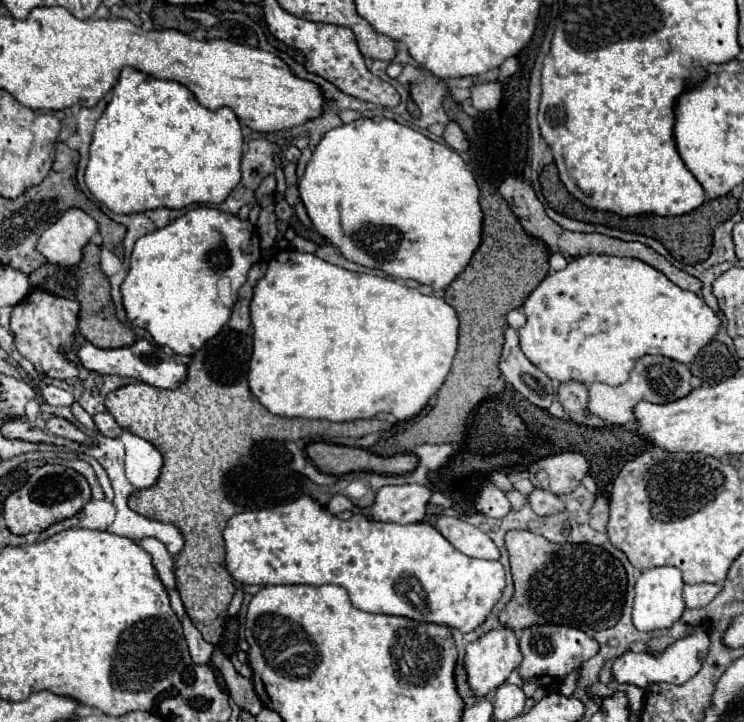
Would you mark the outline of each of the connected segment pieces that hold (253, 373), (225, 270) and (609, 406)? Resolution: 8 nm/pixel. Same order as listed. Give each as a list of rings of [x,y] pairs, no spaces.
[[[285,249],[271,259],[265,277],[257,283],[253,301],[251,301],[251,321],[253,321],[253,357],[249,363],[249,387],[251,393],[273,413],[281,417],[303,417],[303,419],[327,419],[327,421],[353,421],[353,419],[371,419],[382,412],[393,413],[399,421],[415,417],[427,401],[443,385],[455,351],[459,335],[459,319],[455,309],[439,295],[423,295],[417,289],[409,289],[393,279],[381,279],[365,273],[353,273],[343,267],[331,265],[317,255],[299,253],[295,249]]]
[[[195,207],[179,219],[171,221],[167,227],[143,235],[133,247],[131,269],[121,285],[127,319],[137,327],[147,329],[155,343],[171,347],[177,355],[197,353],[209,339],[215,337],[215,333],[219,333],[219,329],[223,329],[231,317],[231,309],[225,307],[217,295],[217,281],[221,277],[229,277],[235,295],[237,289],[245,283],[255,255],[259,255],[257,241],[257,229],[253,223],[249,223],[249,219],[243,221],[237,215],[211,207]]]
[[[645,355],[635,363],[635,369],[631,371],[631,377],[627,379],[625,385],[619,387],[611,387],[605,383],[593,383],[589,385],[589,409],[593,415],[613,423],[613,425],[627,425],[631,421],[635,421],[633,409],[639,401],[649,401],[649,403],[669,403],[669,401],[677,401],[683,399],[685,395],[689,395],[693,391],[691,387],[691,371],[687,365],[677,363],[673,359],[667,357],[651,357]]]

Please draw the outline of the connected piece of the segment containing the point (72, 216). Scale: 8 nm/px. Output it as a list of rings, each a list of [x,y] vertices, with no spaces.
[[[69,209],[39,239],[37,249],[49,263],[71,267],[83,257],[83,247],[97,233],[97,221],[81,209]]]

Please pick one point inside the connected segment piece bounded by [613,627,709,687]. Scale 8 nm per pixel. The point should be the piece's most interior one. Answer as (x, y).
(681, 661)

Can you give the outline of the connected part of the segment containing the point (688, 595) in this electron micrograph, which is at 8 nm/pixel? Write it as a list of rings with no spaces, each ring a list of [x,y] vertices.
[[[697,583],[697,585],[685,585],[683,597],[689,609],[695,607],[705,607],[709,605],[715,595],[721,591],[721,585],[711,585],[711,583]]]

